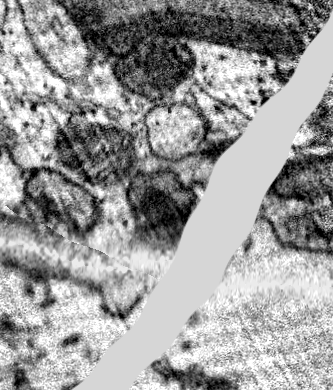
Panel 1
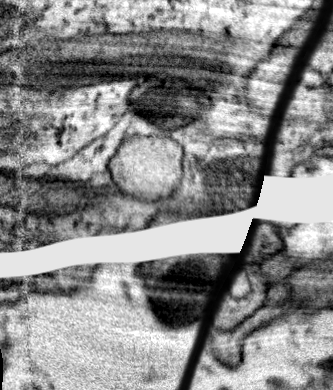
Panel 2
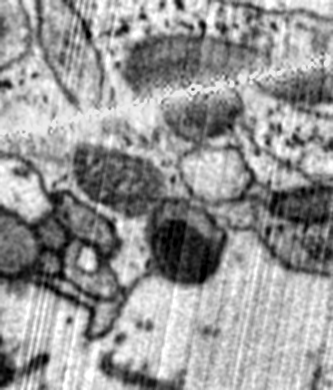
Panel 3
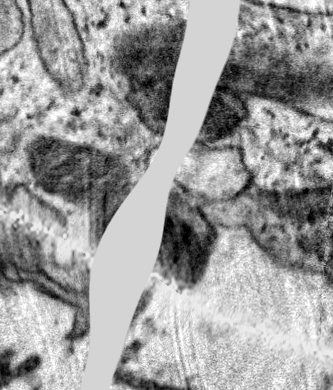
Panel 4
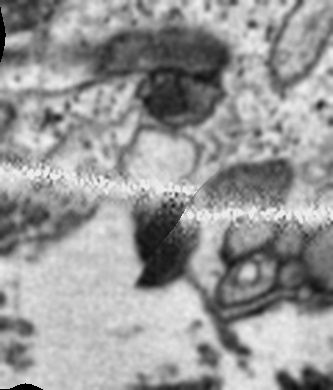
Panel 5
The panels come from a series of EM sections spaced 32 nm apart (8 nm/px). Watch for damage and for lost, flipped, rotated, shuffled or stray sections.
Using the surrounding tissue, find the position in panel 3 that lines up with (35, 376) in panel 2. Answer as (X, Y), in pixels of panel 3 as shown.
(320, 355)

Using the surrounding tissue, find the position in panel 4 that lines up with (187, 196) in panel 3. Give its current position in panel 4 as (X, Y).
(182, 197)

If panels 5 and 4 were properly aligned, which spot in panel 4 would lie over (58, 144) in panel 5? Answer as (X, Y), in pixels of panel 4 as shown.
(314, 170)

